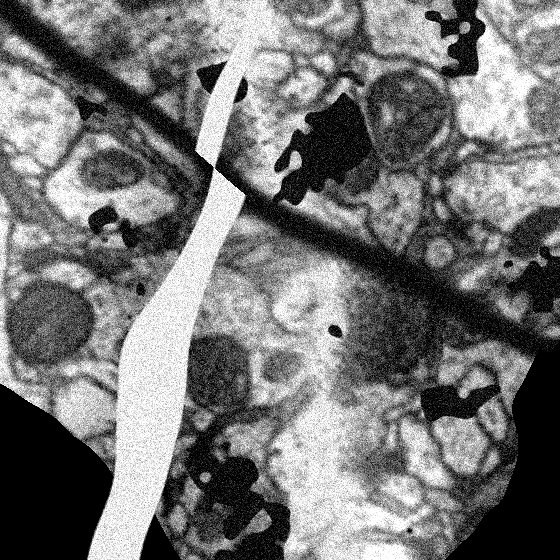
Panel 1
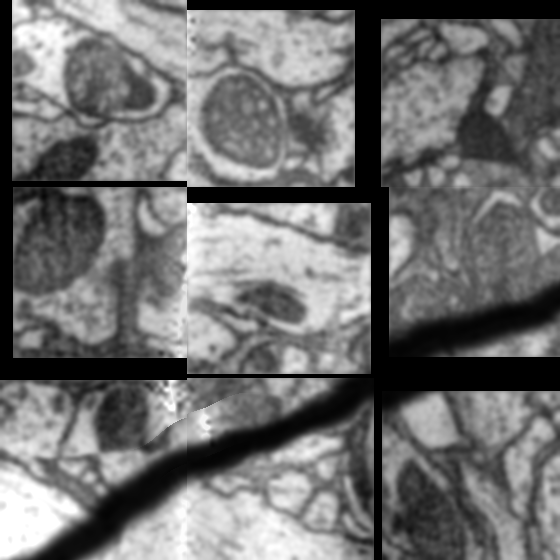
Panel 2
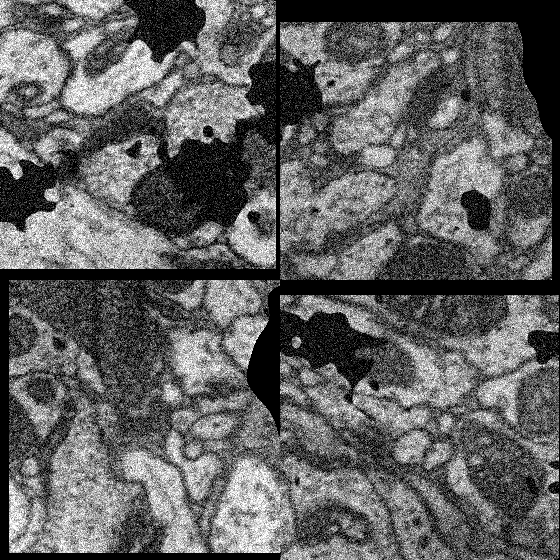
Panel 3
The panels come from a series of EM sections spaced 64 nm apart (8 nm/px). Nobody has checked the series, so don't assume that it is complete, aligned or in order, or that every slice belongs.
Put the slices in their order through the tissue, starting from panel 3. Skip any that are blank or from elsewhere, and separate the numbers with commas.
3, 1, 2

